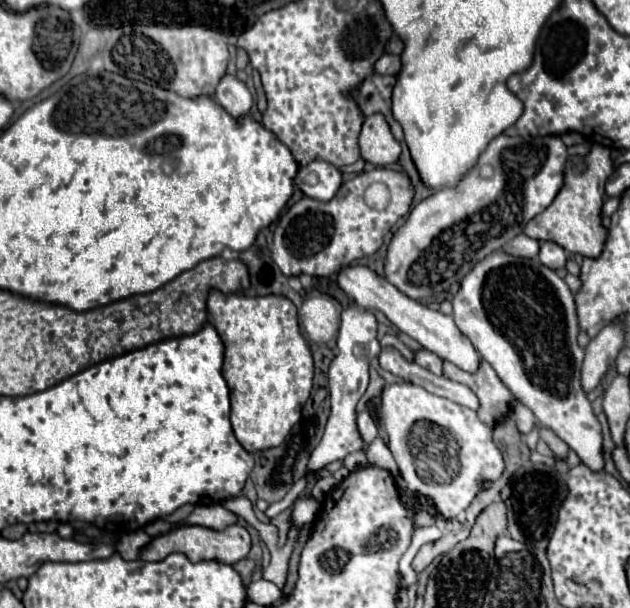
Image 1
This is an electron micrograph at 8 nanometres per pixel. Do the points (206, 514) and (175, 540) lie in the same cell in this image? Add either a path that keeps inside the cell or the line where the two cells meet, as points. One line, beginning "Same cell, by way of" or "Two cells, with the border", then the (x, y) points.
Two cells, with the border (181, 526), (197, 525), (213, 529), (214, 531), (223, 531), (226, 527), (240, 522)

